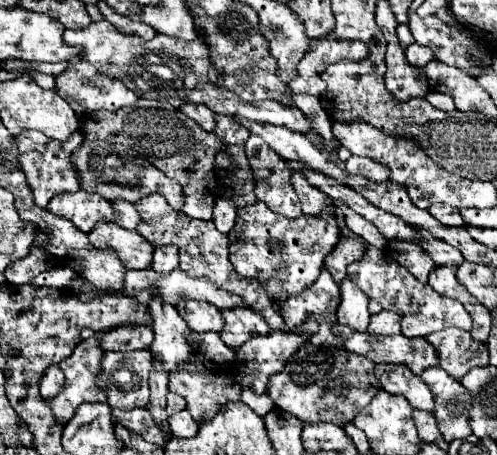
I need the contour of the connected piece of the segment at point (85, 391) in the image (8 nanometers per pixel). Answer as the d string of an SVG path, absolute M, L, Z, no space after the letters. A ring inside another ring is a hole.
M96 332L90 340L84 340L80 342L74 352L62 360L62 372L66 376L66 382L64 382L64 390L48 400L44 400L50 408L52 408L52 414L58 418L58 422L66 424L66 420L70 420L70 416L74 414L74 410L84 404L84 402L106 402L106 394L96 386L96 374L100 370L100 360L102 360L102 348L98 344L98 336L100 332Z

